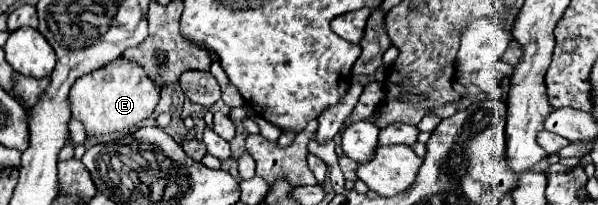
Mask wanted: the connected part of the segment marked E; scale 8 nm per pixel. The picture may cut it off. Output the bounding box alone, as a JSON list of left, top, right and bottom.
[68,59,160,137]

